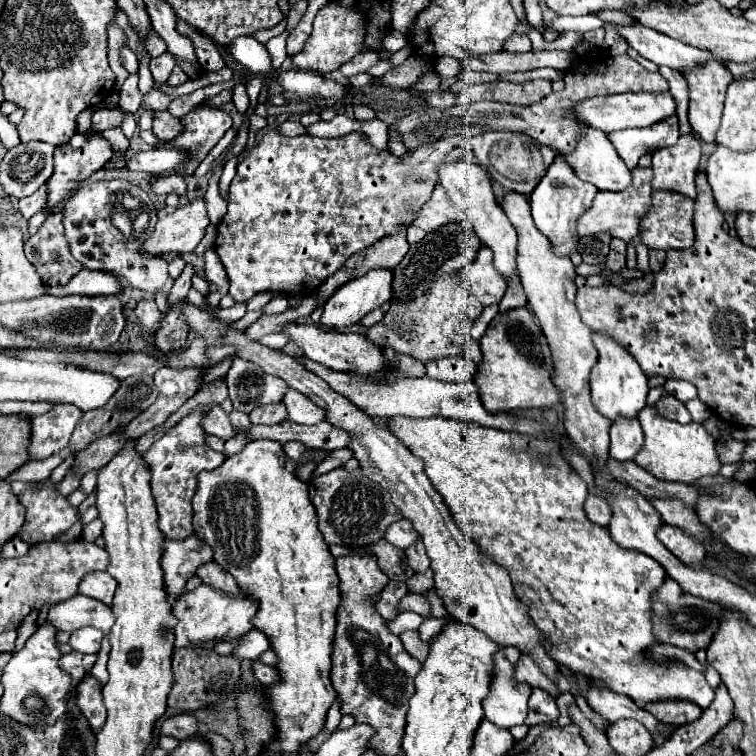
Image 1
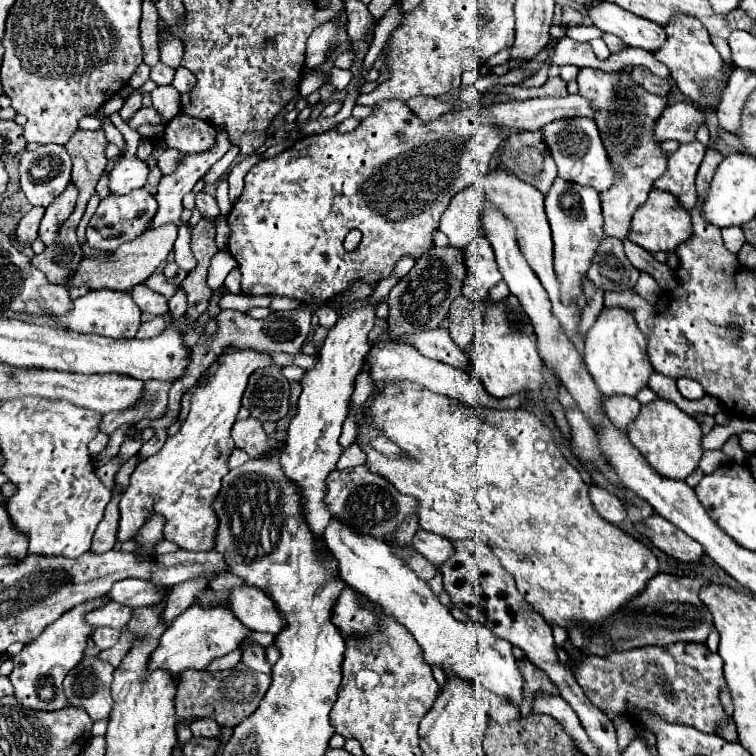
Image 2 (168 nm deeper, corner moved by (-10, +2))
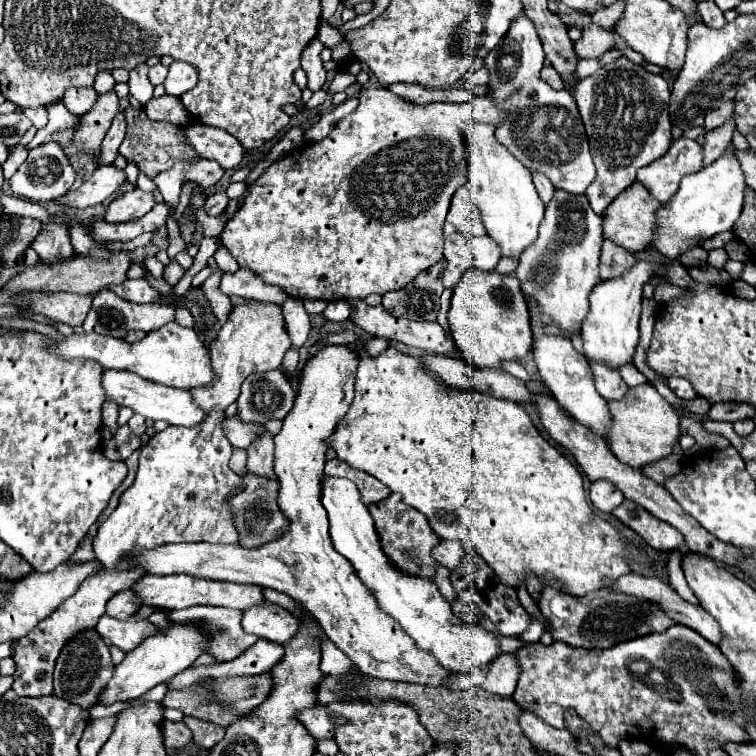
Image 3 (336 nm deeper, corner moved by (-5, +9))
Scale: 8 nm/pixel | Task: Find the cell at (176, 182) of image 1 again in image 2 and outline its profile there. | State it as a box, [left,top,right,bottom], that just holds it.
[196,191,220,219]

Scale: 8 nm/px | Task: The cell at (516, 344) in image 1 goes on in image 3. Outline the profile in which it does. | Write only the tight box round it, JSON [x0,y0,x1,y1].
[447,268,533,370]

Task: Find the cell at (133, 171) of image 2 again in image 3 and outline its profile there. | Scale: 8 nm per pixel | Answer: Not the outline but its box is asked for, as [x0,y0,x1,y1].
[57,164,127,208]

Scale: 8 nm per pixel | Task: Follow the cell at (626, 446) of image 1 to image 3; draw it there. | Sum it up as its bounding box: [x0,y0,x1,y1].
[591,364,629,400]

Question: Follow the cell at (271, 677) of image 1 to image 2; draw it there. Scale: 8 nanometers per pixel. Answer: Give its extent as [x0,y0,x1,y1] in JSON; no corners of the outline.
[240,643,270,675]

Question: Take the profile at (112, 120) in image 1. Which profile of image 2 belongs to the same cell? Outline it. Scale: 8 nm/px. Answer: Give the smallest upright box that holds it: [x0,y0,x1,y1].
[130,107,166,129]

